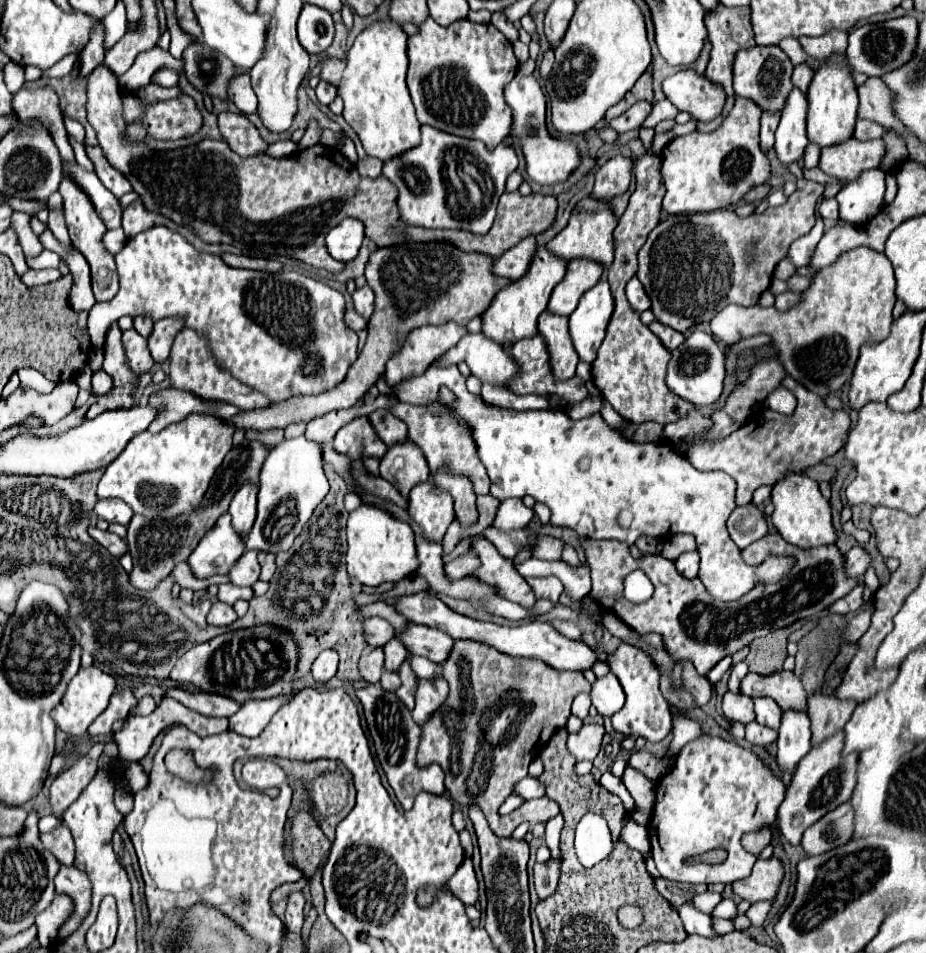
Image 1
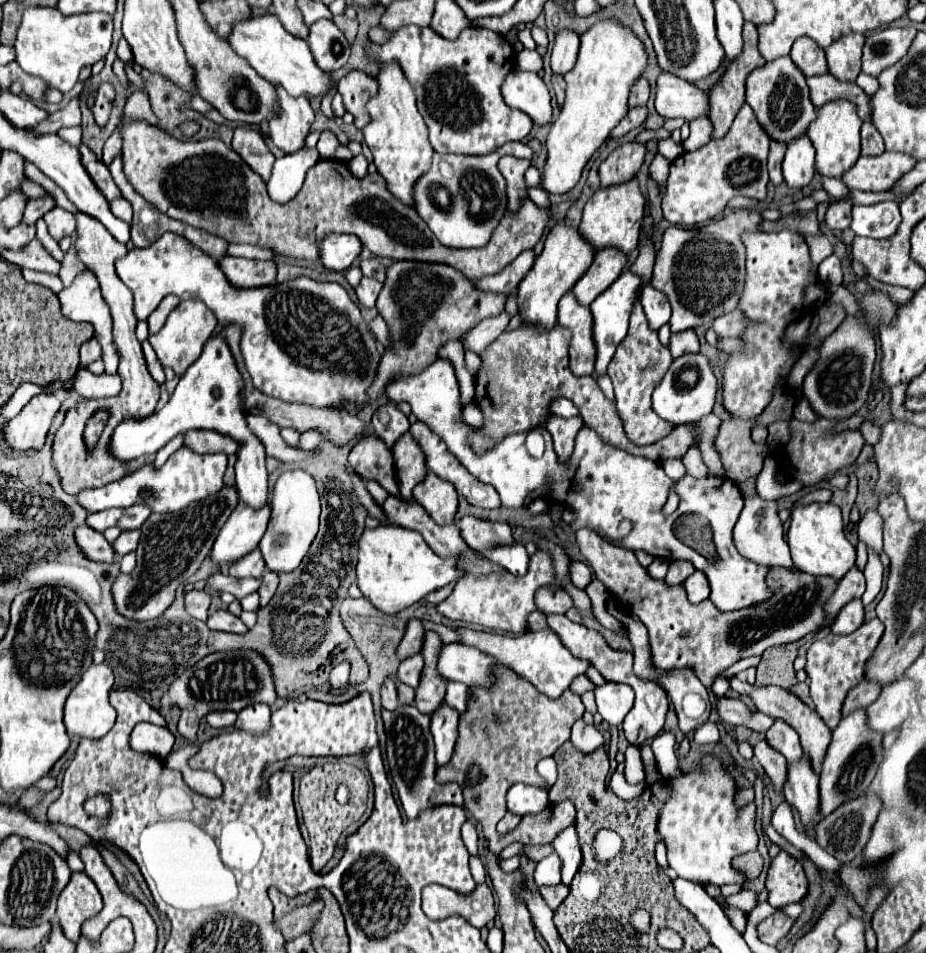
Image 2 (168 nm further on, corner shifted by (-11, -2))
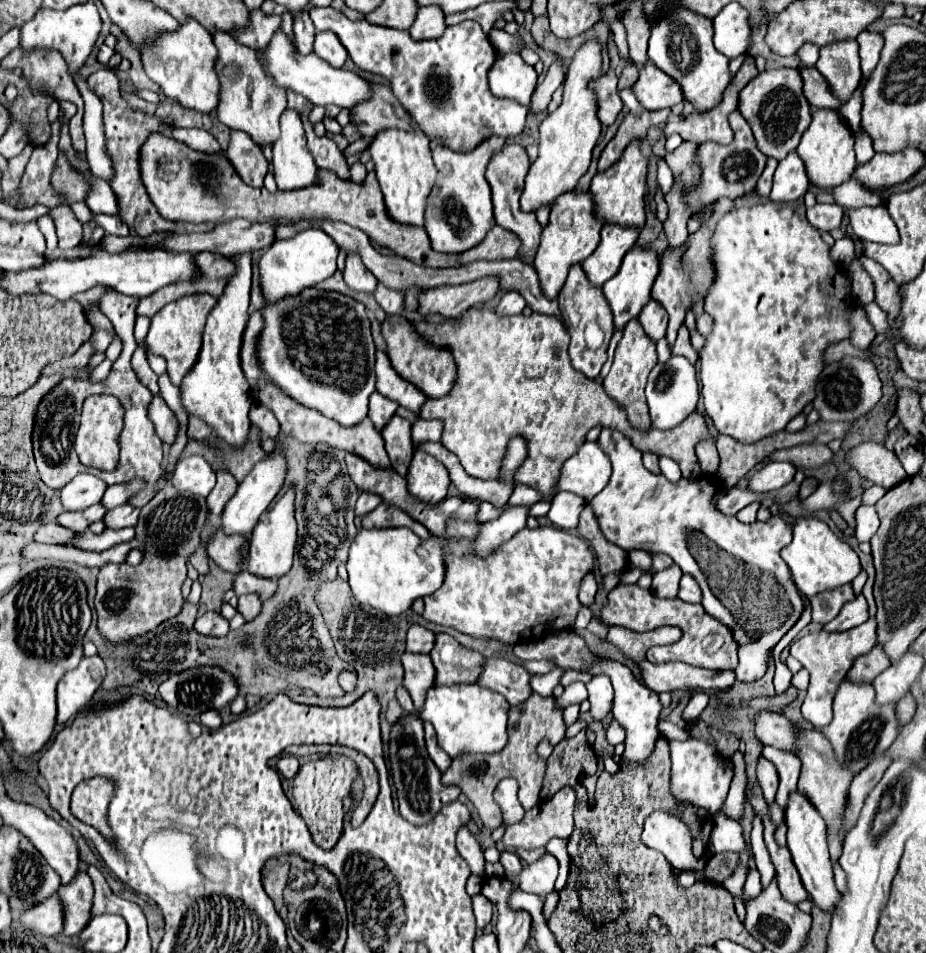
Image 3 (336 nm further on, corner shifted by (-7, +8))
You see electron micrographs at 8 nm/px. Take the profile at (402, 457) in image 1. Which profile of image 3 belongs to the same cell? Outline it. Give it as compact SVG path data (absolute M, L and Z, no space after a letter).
M394 416L382 430L390 464L400 476L408 474L408 464L412 462L412 456L416 452L412 436L410 436L410 428L412 424L406 418Z

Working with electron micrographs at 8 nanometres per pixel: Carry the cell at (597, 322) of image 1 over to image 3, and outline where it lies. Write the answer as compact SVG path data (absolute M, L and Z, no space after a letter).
M632 248L626 252L622 266L618 270L616 276L612 276L604 286L604 298L608 300L610 312L614 316L614 330L622 330L634 316L638 316L638 312L642 310L642 306L650 300L650 288L654 284L654 278L658 274L658 254L654 250L646 250L646 248Z

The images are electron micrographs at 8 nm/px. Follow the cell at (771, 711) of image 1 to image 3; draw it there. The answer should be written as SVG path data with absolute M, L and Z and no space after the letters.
M764 746L764 756L774 762L774 766L778 768L778 776L780 776L780 788L776 794L776 802L786 808L788 802L788 794L796 788L798 782L798 774L800 774L800 758L792 756L792 752L780 752L778 748L772 746Z

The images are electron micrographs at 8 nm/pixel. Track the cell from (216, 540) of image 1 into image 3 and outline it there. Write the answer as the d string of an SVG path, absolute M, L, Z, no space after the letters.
M268 456L266 460L258 462L252 468L252 472L244 478L244 482L240 482L232 500L228 500L228 504L224 506L224 512L222 512L224 534L244 534L244 536L252 534L252 528L256 526L260 514L268 508L268 504L272 502L272 498L278 494L278 490L284 484L284 476L286 476L284 466L286 466L286 462L282 456Z

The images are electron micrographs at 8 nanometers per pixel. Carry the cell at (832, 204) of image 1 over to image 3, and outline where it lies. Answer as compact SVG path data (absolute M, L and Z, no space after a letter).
M816 204L806 210L806 216L814 228L830 232L840 226L842 216L844 216L844 208L840 204Z

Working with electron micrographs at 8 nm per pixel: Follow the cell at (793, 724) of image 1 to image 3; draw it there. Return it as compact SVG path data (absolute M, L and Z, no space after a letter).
M796 790L788 798L788 808L784 810L784 820L788 824L788 850L792 852L792 858L794 858L798 872L800 872L804 888L808 890L810 898L816 902L818 908L834 912L834 908L840 900L840 892L834 886L834 874L832 874L832 864L830 864L830 856L828 856L828 842L826 842L826 832L824 832L824 818Z

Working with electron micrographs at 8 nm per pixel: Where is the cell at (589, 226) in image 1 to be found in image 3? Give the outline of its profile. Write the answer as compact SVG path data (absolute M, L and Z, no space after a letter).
M632 142L616 166L598 172L590 184L590 196L594 200L594 214L602 222L620 224L624 228L642 228L646 220L644 196L646 196L646 156L640 152L640 144Z

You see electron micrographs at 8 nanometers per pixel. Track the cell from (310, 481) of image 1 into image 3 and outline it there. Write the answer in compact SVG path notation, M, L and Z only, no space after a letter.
M288 486L284 496L264 514L264 518L256 524L250 538L250 556L246 562L246 570L264 578L278 578L292 568L294 552L298 546L298 522L296 522L296 488Z

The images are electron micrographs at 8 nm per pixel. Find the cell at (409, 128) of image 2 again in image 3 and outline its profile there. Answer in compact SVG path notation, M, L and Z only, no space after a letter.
M412 120L412 128L408 128L408 130L386 128L384 132L378 132L374 136L368 150L370 150L372 162L374 162L374 172L380 182L390 218L394 218L396 222L402 222L402 224L422 226L426 198L436 180L436 166L430 156L430 140L418 128L420 126L416 126L416 120Z

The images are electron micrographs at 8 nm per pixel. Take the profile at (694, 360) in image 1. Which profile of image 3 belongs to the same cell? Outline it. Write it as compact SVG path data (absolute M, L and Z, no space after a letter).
M674 354L670 356L670 360L666 364L658 362L648 376L646 398L648 398L652 426L658 428L658 430L676 428L698 406L700 390L698 390L698 370L696 370L696 366L690 360L686 360L686 356L674 356Z

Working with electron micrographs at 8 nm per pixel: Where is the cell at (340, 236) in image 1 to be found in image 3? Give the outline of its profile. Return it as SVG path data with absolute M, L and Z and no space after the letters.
M308 228L298 232L294 238L278 240L260 260L260 284L266 302L272 304L284 296L296 296L308 286L316 286L336 272L338 244L322 228Z

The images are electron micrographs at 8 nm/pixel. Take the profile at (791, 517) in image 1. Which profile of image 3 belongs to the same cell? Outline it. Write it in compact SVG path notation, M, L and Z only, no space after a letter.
M796 516L792 530L794 540L782 550L782 558L786 560L800 592L812 598L818 592L832 590L856 578L856 574L860 572L858 554L846 542L842 542L826 522L818 520L816 516Z

